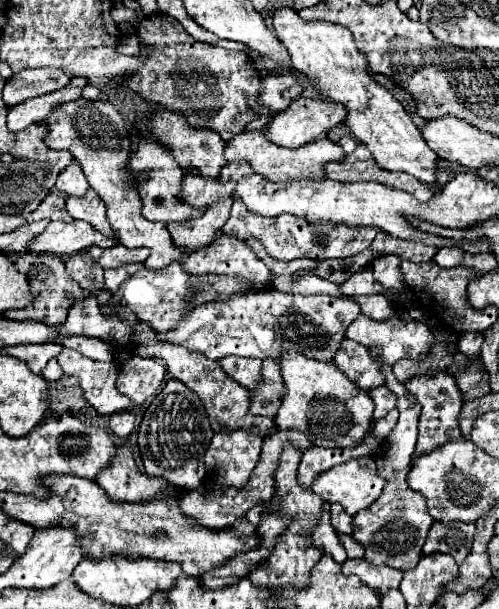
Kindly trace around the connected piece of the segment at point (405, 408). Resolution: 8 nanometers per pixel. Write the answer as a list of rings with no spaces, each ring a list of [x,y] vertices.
[[[371,349],[369,353],[373,359],[379,361],[379,369],[383,371],[385,385],[397,397],[397,409],[401,415],[399,415],[395,429],[381,443],[381,447],[375,455],[377,475],[383,477],[387,481],[387,485],[385,485],[383,493],[379,495],[379,499],[369,509],[359,511],[353,517],[353,537],[357,543],[361,543],[365,547],[365,557],[363,557],[365,561],[369,561],[373,565],[387,565],[387,567],[407,571],[419,563],[419,557],[423,555],[423,543],[425,543],[427,531],[433,523],[433,519],[427,513],[423,495],[415,493],[407,485],[407,475],[411,471],[411,457],[415,453],[415,443],[417,443],[417,421],[419,421],[421,409],[419,409],[419,403],[415,401],[415,397],[411,397],[411,393],[407,393],[405,385],[399,385],[399,381],[395,381],[391,365],[385,365],[379,359],[379,353],[375,349]]]

